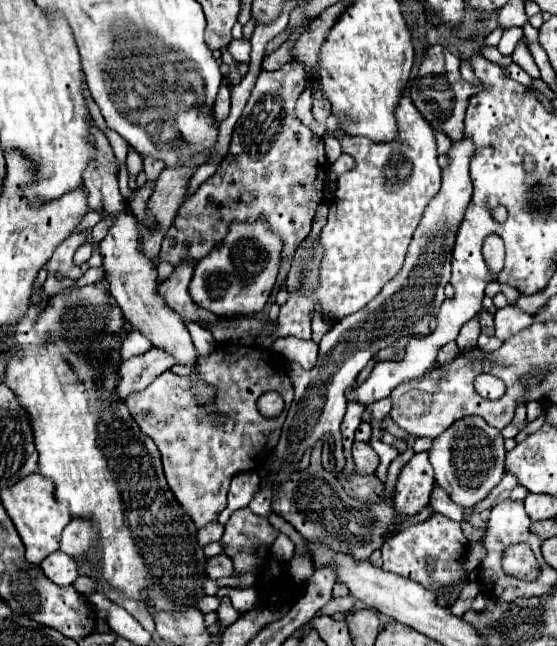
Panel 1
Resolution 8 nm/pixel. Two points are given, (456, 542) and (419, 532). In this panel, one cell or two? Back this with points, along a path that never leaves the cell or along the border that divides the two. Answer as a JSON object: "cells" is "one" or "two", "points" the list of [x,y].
{"cells":"one","points":[[434,544]]}

